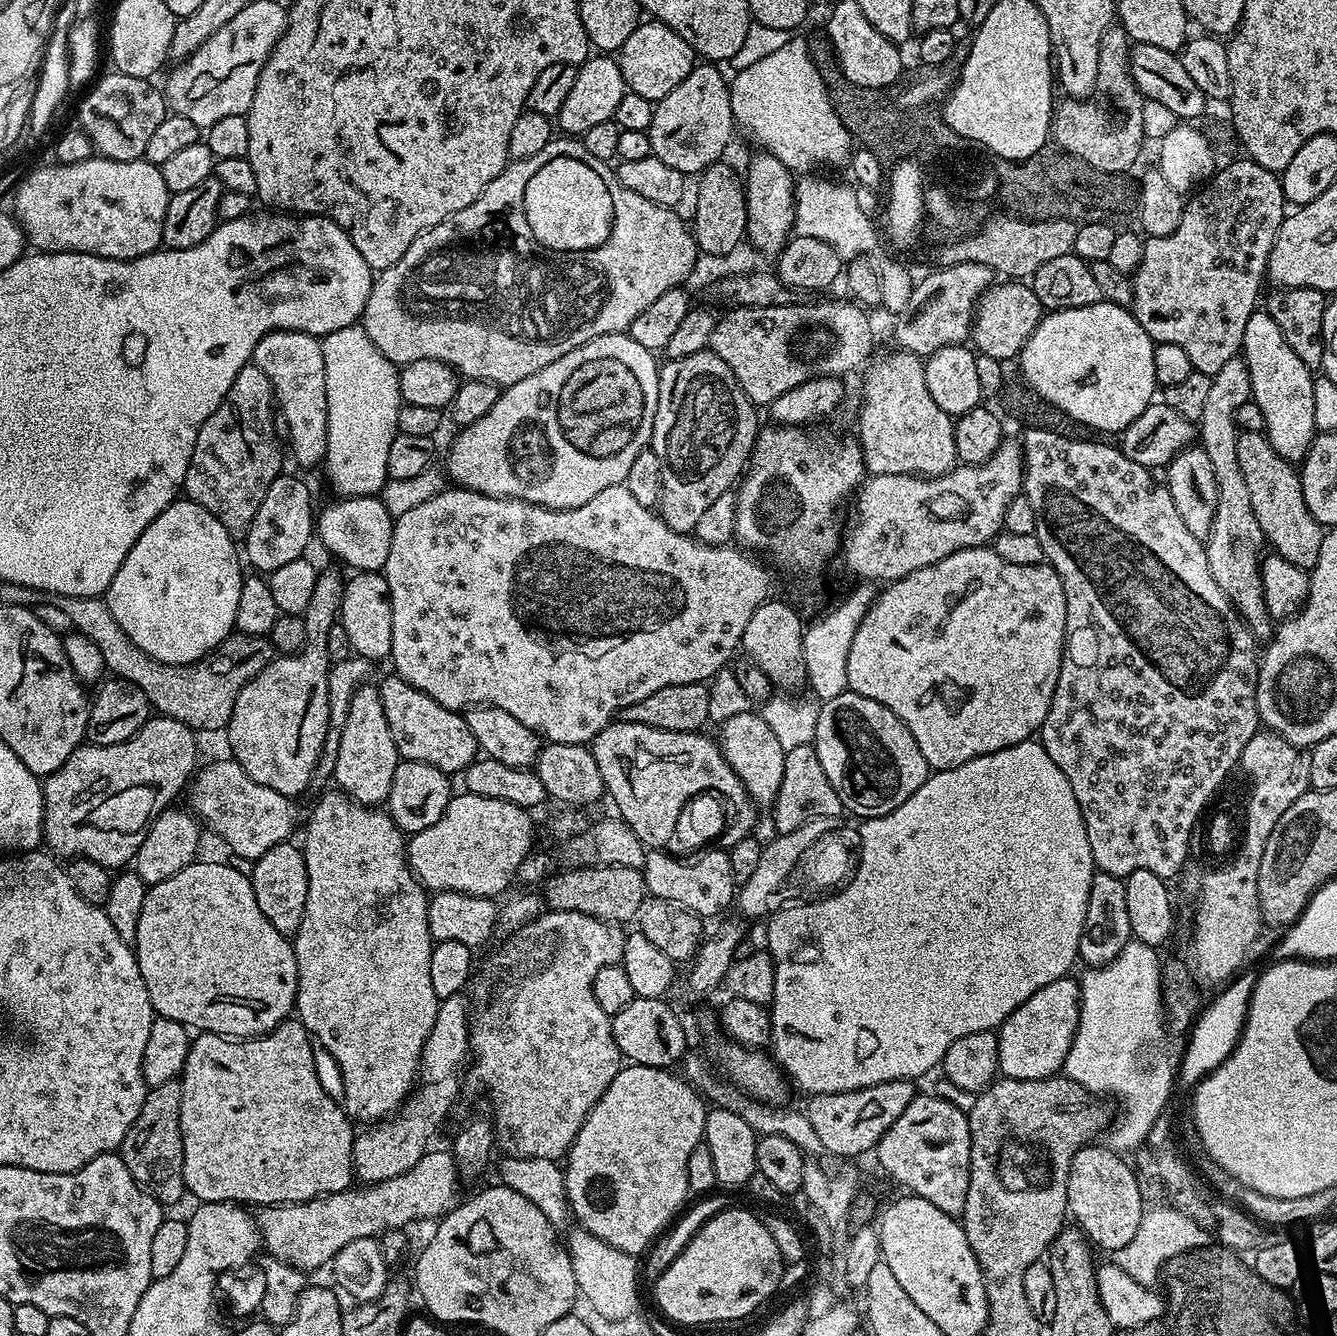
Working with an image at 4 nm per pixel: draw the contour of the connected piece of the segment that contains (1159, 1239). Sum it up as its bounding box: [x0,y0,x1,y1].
[1112,1204,1209,1289]

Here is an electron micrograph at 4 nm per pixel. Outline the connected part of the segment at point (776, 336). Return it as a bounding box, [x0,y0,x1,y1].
[708,298,872,406]

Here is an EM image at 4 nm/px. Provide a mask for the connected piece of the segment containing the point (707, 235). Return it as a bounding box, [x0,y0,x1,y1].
[690,162,748,256]

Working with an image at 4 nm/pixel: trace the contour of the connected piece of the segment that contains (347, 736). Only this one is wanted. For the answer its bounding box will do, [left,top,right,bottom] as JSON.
[332,682,400,806]

